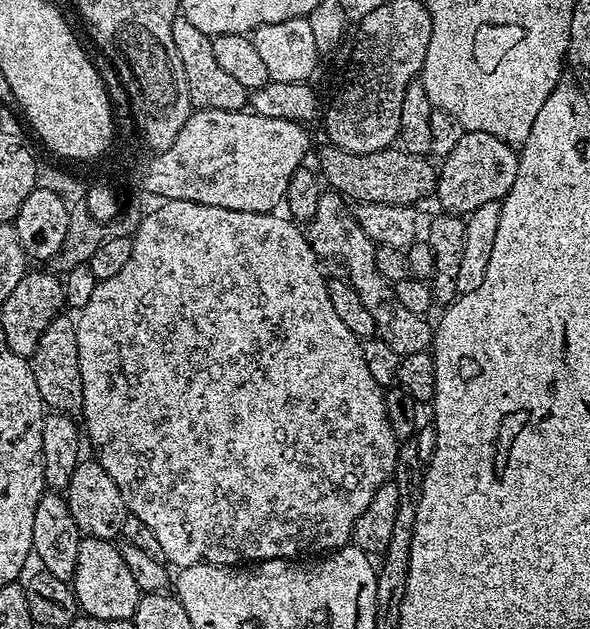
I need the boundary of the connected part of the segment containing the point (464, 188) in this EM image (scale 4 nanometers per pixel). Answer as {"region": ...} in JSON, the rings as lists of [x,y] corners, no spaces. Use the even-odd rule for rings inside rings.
{"region":[[[464,132],[458,138],[458,146],[443,157],[441,164],[444,165],[439,165],[434,199],[448,214],[467,214],[491,200],[503,201],[514,186],[514,178],[518,178],[519,161],[517,149],[502,142],[502,138],[494,138],[494,134]]]}

